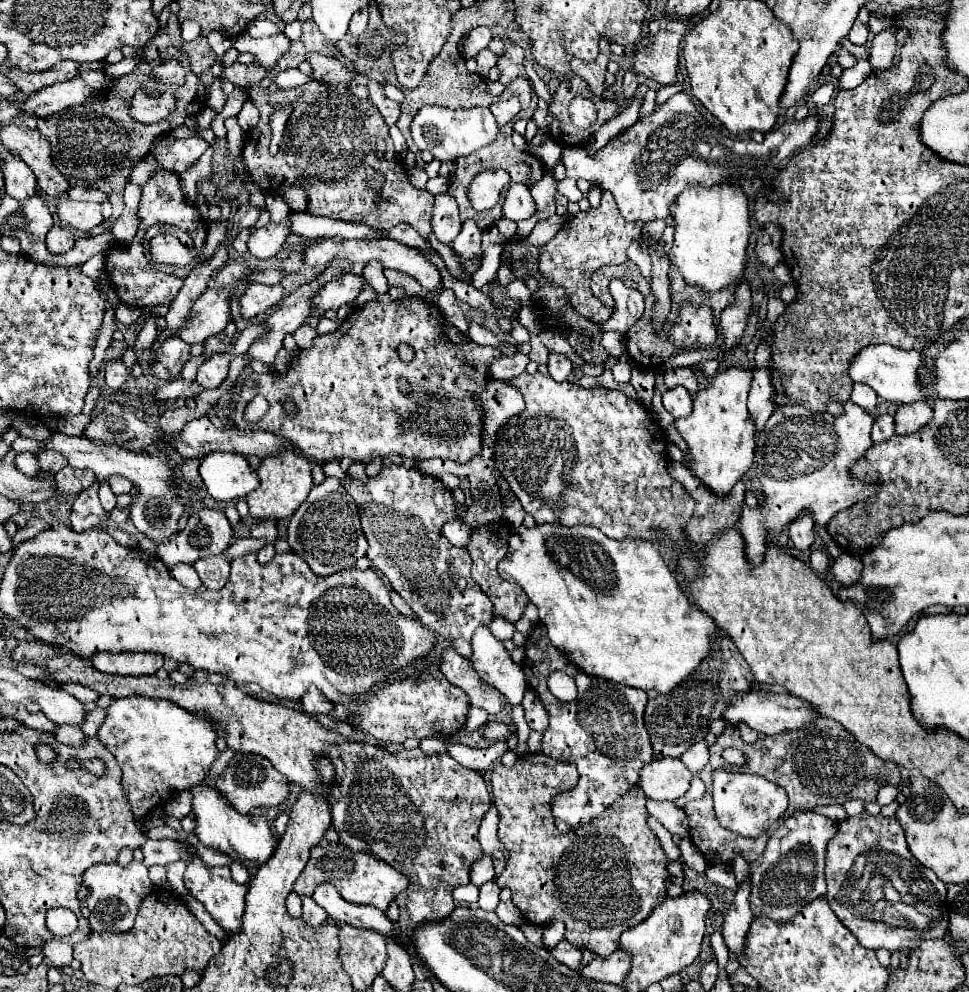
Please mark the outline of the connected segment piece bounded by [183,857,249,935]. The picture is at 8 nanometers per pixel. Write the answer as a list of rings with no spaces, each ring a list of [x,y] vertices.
[[[197,857],[197,861],[191,861],[187,865],[183,881],[185,881],[185,887],[189,889],[189,893],[205,905],[205,909],[209,911],[209,915],[213,917],[215,923],[219,923],[229,935],[239,933],[241,917],[243,917],[243,909],[245,909],[245,895],[247,895],[249,885],[235,883],[229,875],[227,865],[225,867],[205,867],[205,863],[199,857]]]

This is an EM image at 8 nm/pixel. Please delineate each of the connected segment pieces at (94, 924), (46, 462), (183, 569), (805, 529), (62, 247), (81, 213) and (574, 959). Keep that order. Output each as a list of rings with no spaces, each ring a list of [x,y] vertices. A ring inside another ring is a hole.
[[[131,861],[131,865],[125,869],[117,863],[113,865],[93,865],[87,869],[83,883],[89,889],[87,903],[89,903],[89,925],[93,931],[107,931],[107,933],[127,933],[133,929],[135,915],[139,911],[139,905],[147,893],[153,891],[147,867],[139,861]]]
[[[41,451],[37,453],[37,461],[39,461],[39,471],[43,473],[57,473],[67,465],[67,457],[63,457],[63,453],[55,453],[55,451]]]
[[[185,563],[175,565],[175,567],[171,569],[171,575],[173,575],[183,587],[187,587],[187,589],[199,589],[199,587],[203,585],[201,579],[199,579],[199,575],[197,575],[197,571],[195,571],[191,565],[185,565]]]
[[[809,515],[799,517],[795,523],[789,525],[789,539],[793,541],[795,549],[807,551],[813,545],[815,531],[813,531],[813,519]]]
[[[53,227],[49,233],[47,233],[47,249],[55,255],[61,255],[61,253],[67,253],[73,243],[75,243],[75,235],[71,229],[63,229],[63,227]]]
[[[69,197],[61,199],[61,203],[57,205],[57,215],[61,217],[63,225],[79,231],[89,231],[95,225],[103,223],[99,203],[79,203],[79,201],[71,201]]]
[[[561,941],[555,949],[551,949],[551,955],[553,955],[559,963],[563,963],[563,965],[567,965],[567,967],[571,967],[571,969],[577,969],[577,967],[579,967],[579,961],[581,961],[581,957],[583,957],[583,951],[577,949],[577,947],[573,947],[573,945],[567,943],[567,941]]]

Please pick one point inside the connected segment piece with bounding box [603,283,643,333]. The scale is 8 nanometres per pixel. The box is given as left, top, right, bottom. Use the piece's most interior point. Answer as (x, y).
(626, 312)

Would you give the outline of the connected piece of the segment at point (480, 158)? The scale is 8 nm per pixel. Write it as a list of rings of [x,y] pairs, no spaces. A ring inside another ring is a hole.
[[[518,118],[512,119],[505,127],[499,129],[497,141],[495,141],[493,145],[487,145],[487,147],[483,147],[483,149],[471,153],[471,155],[467,155],[467,157],[459,157],[459,159],[457,159],[457,171],[455,171],[455,175],[453,175],[453,179],[451,179],[449,195],[453,195],[453,197],[457,199],[457,203],[459,203],[461,221],[473,219],[481,229],[485,229],[485,227],[493,225],[493,223],[501,217],[499,207],[493,209],[493,211],[481,211],[481,213],[477,213],[477,211],[471,207],[469,197],[467,197],[467,187],[469,187],[471,179],[473,179],[477,173],[481,173],[481,171],[485,171],[485,169],[489,169],[489,167],[501,167],[501,169],[505,169],[505,171],[511,175],[511,183],[525,183],[527,187],[531,187],[533,183],[537,183],[537,181],[543,177],[545,171],[543,171],[541,161],[539,161],[537,157],[529,155],[527,151],[517,151],[512,143],[513,125],[517,119]]]

